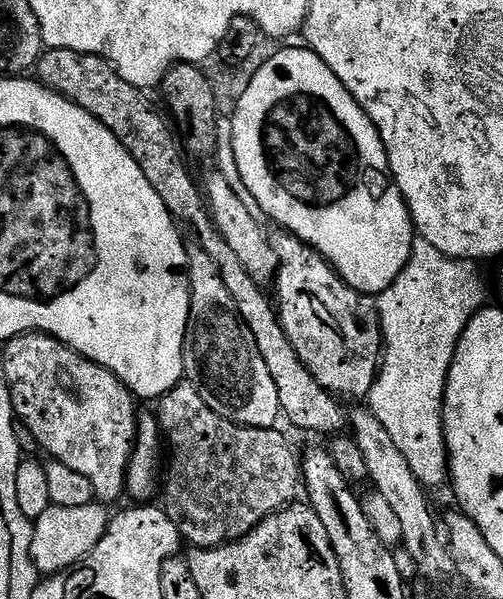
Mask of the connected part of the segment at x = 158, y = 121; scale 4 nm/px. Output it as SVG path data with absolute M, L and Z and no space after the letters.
M49 50L41 53L40 61L34 67L35 77L43 86L53 90L55 94L62 94L74 104L78 104L90 116L97 118L123 146L128 149L130 156L142 168L146 180L162 196L162 204L172 213L177 223L185 227L192 226L196 233L195 241L204 249L206 256L218 264L222 272L222 281L226 283L226 289L250 332L254 332L254 344L258 344L258 352L262 352L262 360L266 360L266 368L270 371L270 377L274 380L274 388L278 388L278 400L280 401L281 415L292 426L300 430L309 430L312 434L328 434L336 436L347 431L350 426L350 418L339 406L337 395L331 393L305 368L298 354L294 352L294 346L286 336L286 332L280 323L280 315L265 291L246 272L246 268L238 261L236 253L226 244L224 237L216 230L212 222L212 215L208 212L205 195L201 187L192 179L188 166L184 163L185 151L170 125L169 119L163 113L152 107L149 95L143 90L134 88L134 84L126 84L122 76L105 58L99 58L96 54L83 54L73 50Z

